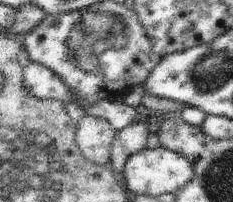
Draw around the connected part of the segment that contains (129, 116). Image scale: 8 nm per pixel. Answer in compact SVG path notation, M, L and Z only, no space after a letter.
M121 99L99 100L94 106L86 108L86 113L105 119L115 131L121 131L133 121L141 121L143 118L151 120L154 116L142 106L136 109L124 105Z

